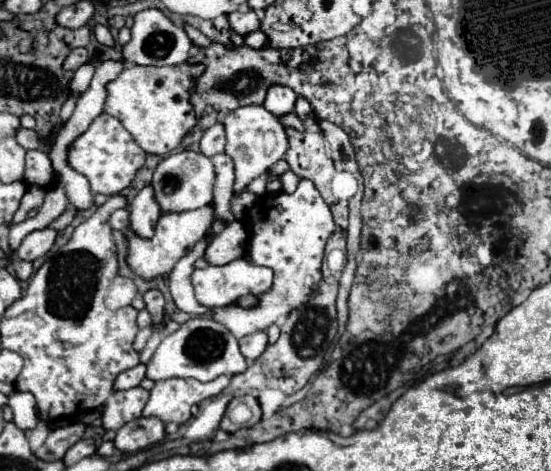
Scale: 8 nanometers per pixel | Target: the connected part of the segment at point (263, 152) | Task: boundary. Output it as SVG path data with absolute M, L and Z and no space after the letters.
M263 105L239 107L237 111L231 111L225 117L223 125L227 135L225 153L235 161L233 189L235 189L235 195L241 195L241 191L245 191L255 177L259 177L269 167L273 167L273 163L283 159L283 155L287 153L287 133L285 133L285 127L279 123L279 119L273 113L269 113Z

